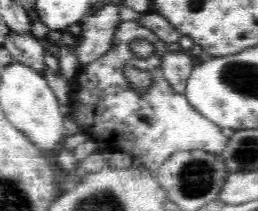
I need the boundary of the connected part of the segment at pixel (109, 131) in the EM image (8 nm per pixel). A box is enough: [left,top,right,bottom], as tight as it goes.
[65,20,230,172]

